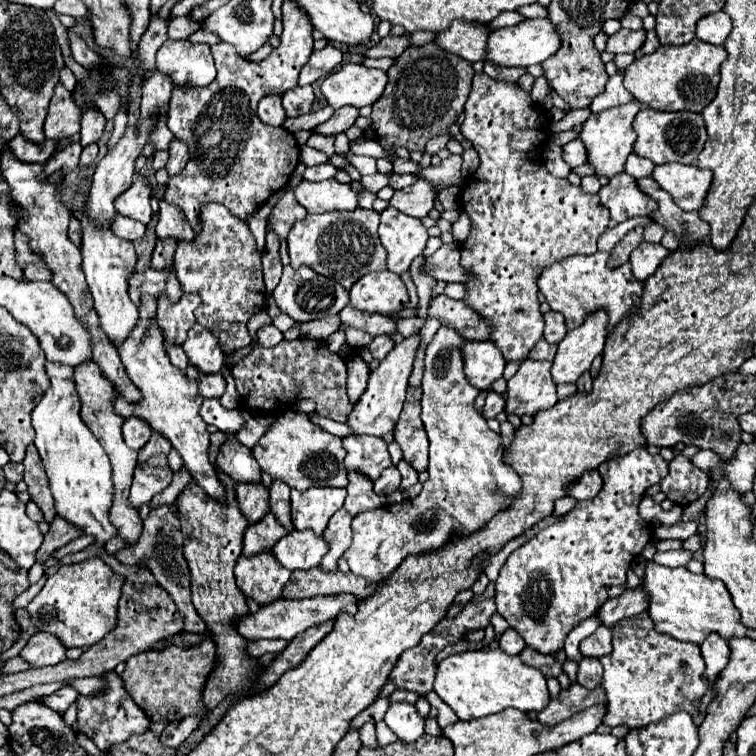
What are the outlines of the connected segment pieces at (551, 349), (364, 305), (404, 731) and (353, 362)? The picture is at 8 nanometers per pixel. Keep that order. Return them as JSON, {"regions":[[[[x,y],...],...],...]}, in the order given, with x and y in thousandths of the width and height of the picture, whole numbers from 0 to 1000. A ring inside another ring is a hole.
{"regions":[[[[713,450],[713,452],[705,458],[705,463],[700,466],[700,471],[702,471],[705,476],[731,476],[734,463],[737,463],[734,455],[726,455],[724,450]]],[[[515,357],[483,362],[467,376],[462,389],[464,405],[501,415],[522,415],[541,397],[533,370]]],[[[522,929],[509,942],[509,958],[528,974],[530,981],[546,981],[560,974],[562,952],[554,947],[552,937],[541,929]]],[[[467,471],[459,476],[459,524],[464,529],[464,534],[472,534],[472,526],[478,526],[478,521],[485,513],[485,503],[488,503],[488,484],[478,476],[478,471]]]]}

